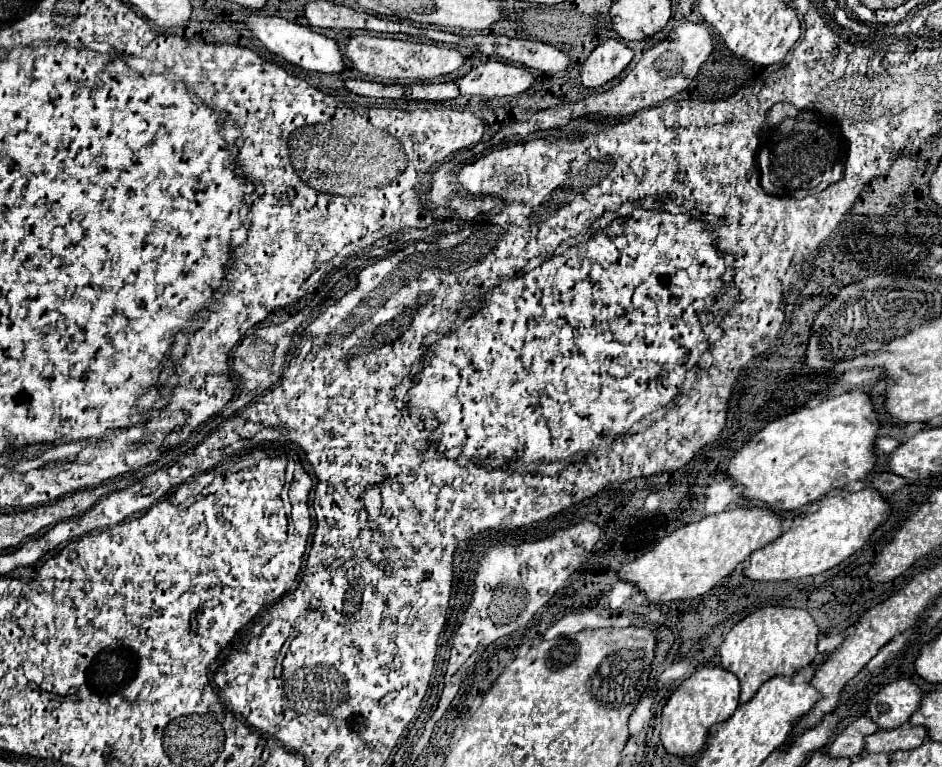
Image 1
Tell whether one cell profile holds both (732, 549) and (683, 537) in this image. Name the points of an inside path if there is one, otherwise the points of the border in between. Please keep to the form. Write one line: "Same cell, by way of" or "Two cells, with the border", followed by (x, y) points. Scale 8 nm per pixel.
Same cell, by way of (708, 543)

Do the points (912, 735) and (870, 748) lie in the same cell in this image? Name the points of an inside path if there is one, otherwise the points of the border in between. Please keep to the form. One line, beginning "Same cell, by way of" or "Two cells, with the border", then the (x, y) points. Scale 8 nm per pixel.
Same cell, by way of (891, 744)

